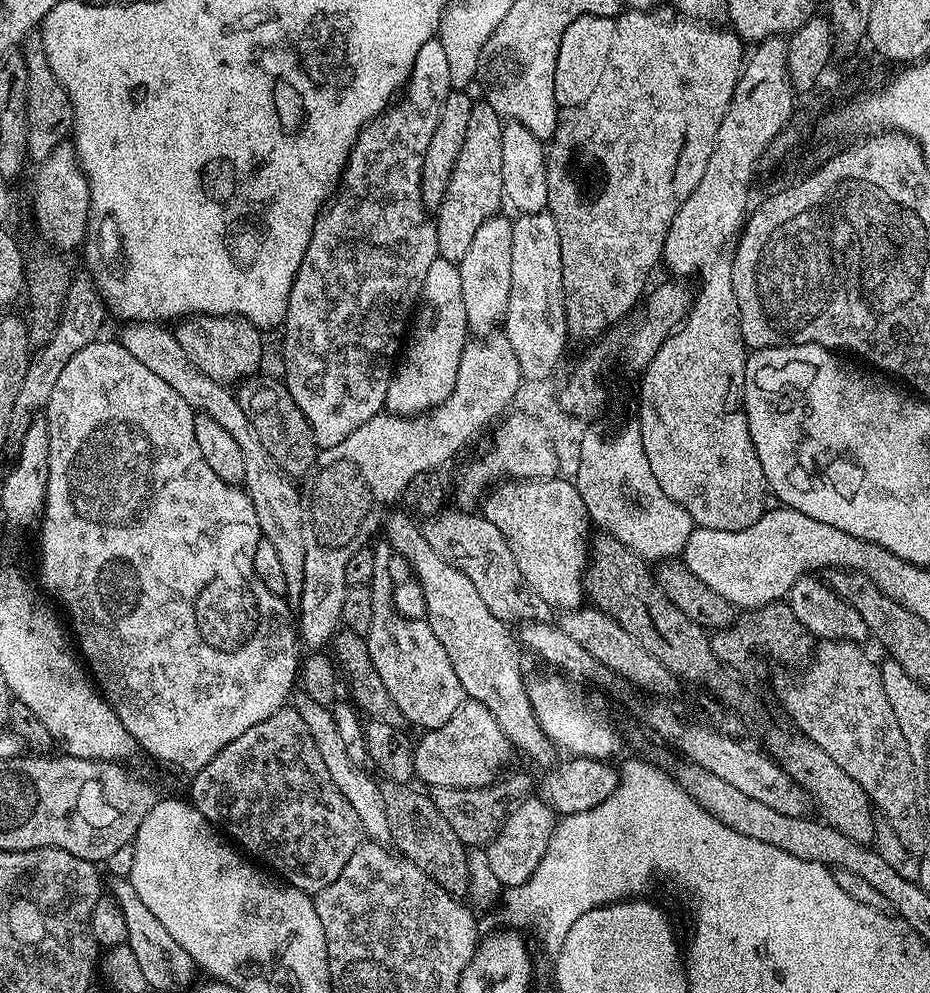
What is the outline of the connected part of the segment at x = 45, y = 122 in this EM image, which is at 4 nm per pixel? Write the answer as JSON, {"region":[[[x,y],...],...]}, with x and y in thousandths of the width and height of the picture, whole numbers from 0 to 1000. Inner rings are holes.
{"region":[[[41,30],[29,32],[26,35],[24,51],[28,64],[28,123],[30,124],[28,157],[31,162],[42,163],[49,160],[58,151],[58,147],[68,144],[74,136],[77,127],[77,104],[67,87],[67,83],[62,83],[58,70],[54,70],[54,62],[49,62],[49,50],[45,46],[45,34]]]}

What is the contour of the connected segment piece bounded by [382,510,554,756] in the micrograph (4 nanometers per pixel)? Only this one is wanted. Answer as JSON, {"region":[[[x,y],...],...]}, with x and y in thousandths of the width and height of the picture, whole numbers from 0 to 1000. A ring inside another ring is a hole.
{"region":[[[429,514],[416,521],[411,528],[411,536],[425,559],[437,562],[443,572],[443,579],[452,585],[454,602],[458,604],[458,623],[462,634],[467,634],[467,642],[480,651],[480,659],[484,663],[484,671],[488,671],[488,679],[492,679],[492,687],[497,687],[497,695],[504,705],[513,705],[527,719],[531,719],[531,727],[535,727],[540,737],[546,741],[552,750],[555,749],[568,761],[585,761],[589,756],[595,756],[596,750],[588,744],[584,737],[576,732],[576,725],[572,721],[572,712],[568,709],[566,696],[566,681],[559,678],[560,650],[545,627],[527,618],[523,614],[523,606],[514,599],[510,586],[497,578],[497,574],[485,572],[467,554],[462,554],[462,546],[458,546],[453,529],[438,515]]]}

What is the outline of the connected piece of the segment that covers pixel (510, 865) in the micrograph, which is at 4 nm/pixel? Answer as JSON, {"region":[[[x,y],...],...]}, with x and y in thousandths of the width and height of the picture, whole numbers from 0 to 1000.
{"region":[[[576,800],[558,807],[543,821],[533,843],[523,852],[527,876],[531,876],[531,884],[535,884],[539,892],[561,892],[561,888],[571,884],[578,868],[583,868],[587,860],[587,852],[591,852],[594,837],[598,835],[599,829],[599,819]]]}

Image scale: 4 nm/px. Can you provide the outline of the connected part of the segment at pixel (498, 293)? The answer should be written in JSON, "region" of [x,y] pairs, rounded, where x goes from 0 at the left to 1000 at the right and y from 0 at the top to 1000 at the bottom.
{"region":[[[534,216],[518,224],[505,244],[505,252],[492,263],[497,280],[497,304],[501,304],[504,335],[515,340],[534,331],[542,321],[548,300],[548,240],[551,222]]]}

